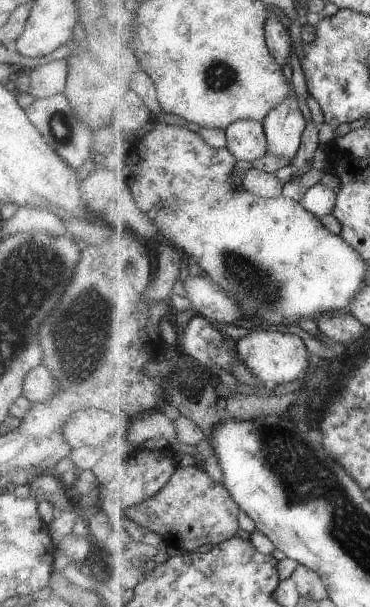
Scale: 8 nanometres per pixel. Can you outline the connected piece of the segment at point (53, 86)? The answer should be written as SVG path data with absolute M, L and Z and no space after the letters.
M65 59L53 60L35 66L33 70L25 72L29 78L27 92L33 99L48 98L62 93L66 82L67 64Z

